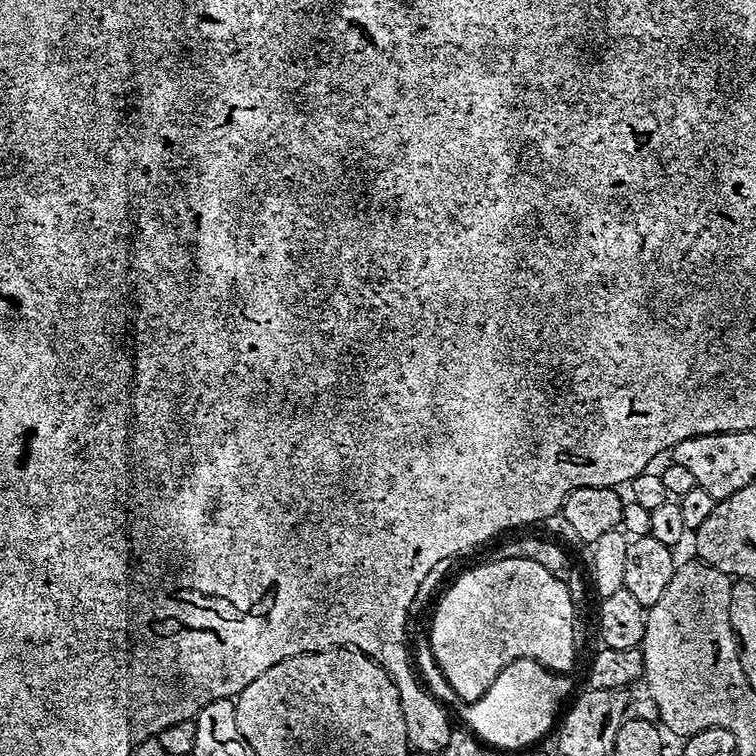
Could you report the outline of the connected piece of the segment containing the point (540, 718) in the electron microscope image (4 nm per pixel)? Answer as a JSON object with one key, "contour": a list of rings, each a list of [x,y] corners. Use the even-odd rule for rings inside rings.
{"contour":[[[515,660],[503,668],[481,699],[460,706],[460,716],[475,737],[494,746],[508,750],[528,746],[557,721],[560,704],[573,695],[574,684],[570,679],[569,675],[552,672],[533,660]]]}

